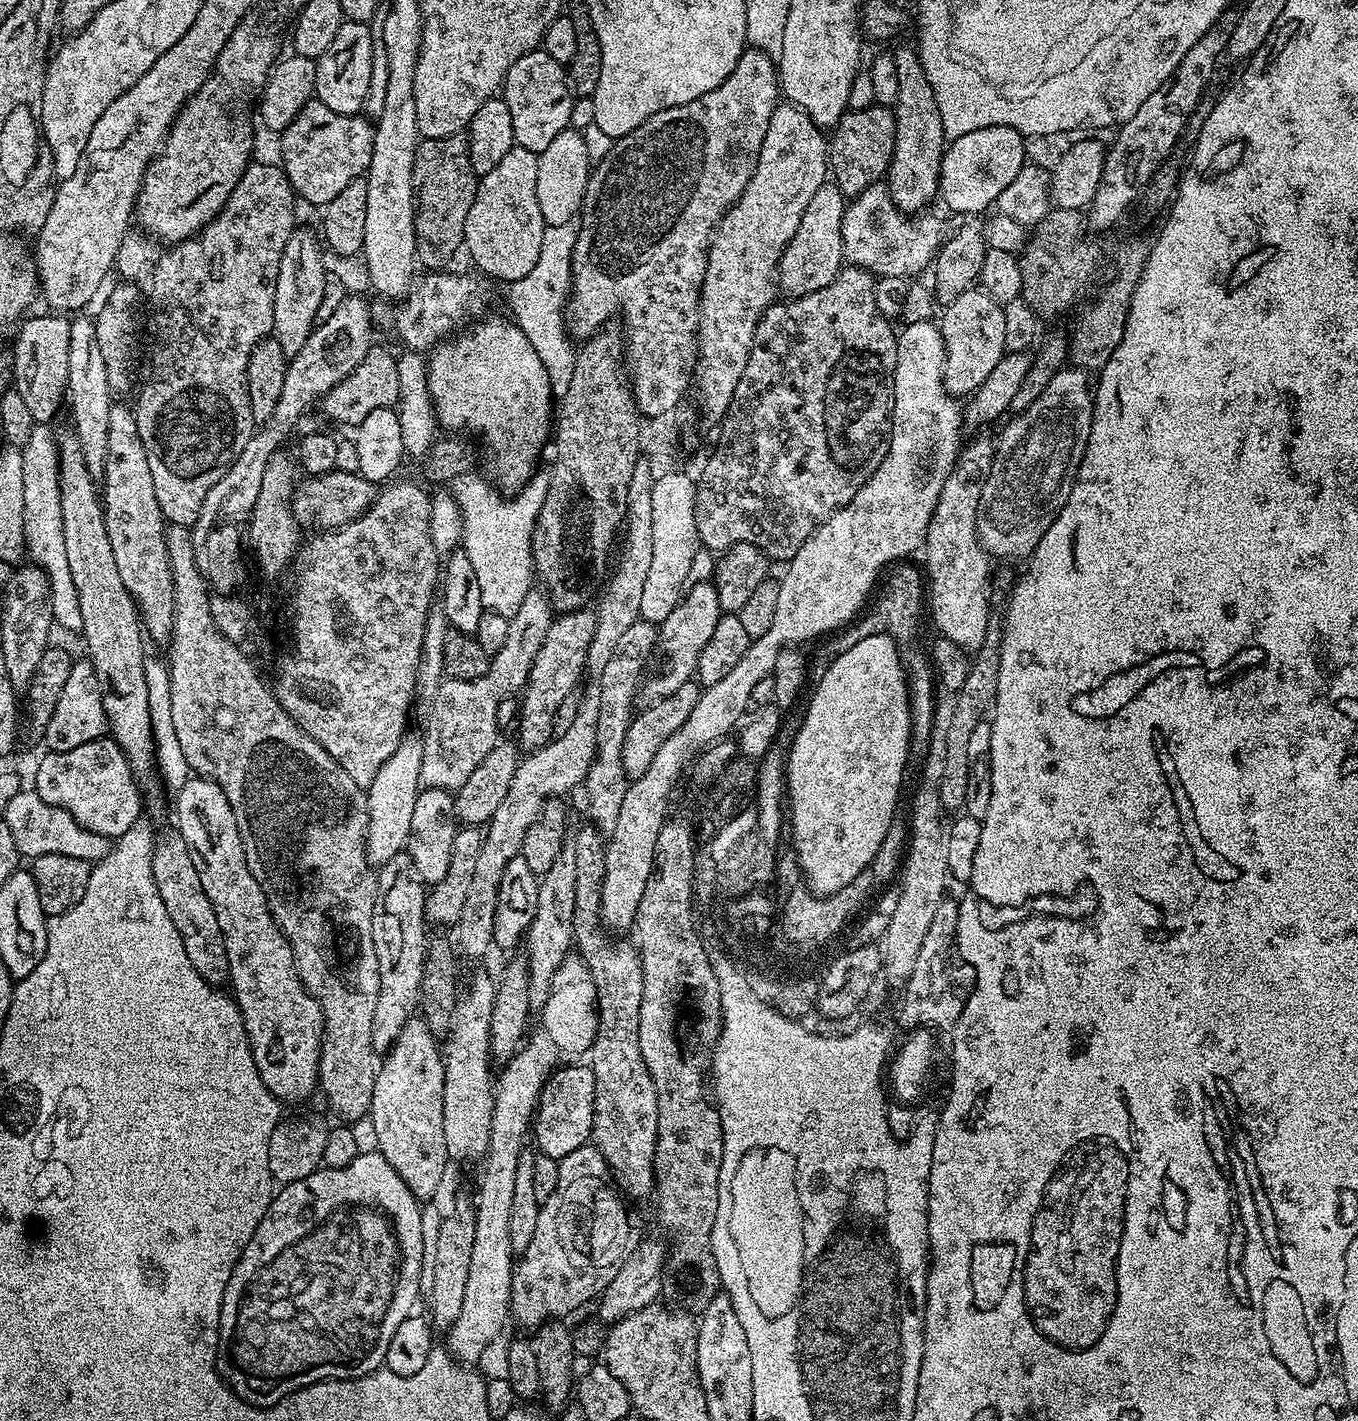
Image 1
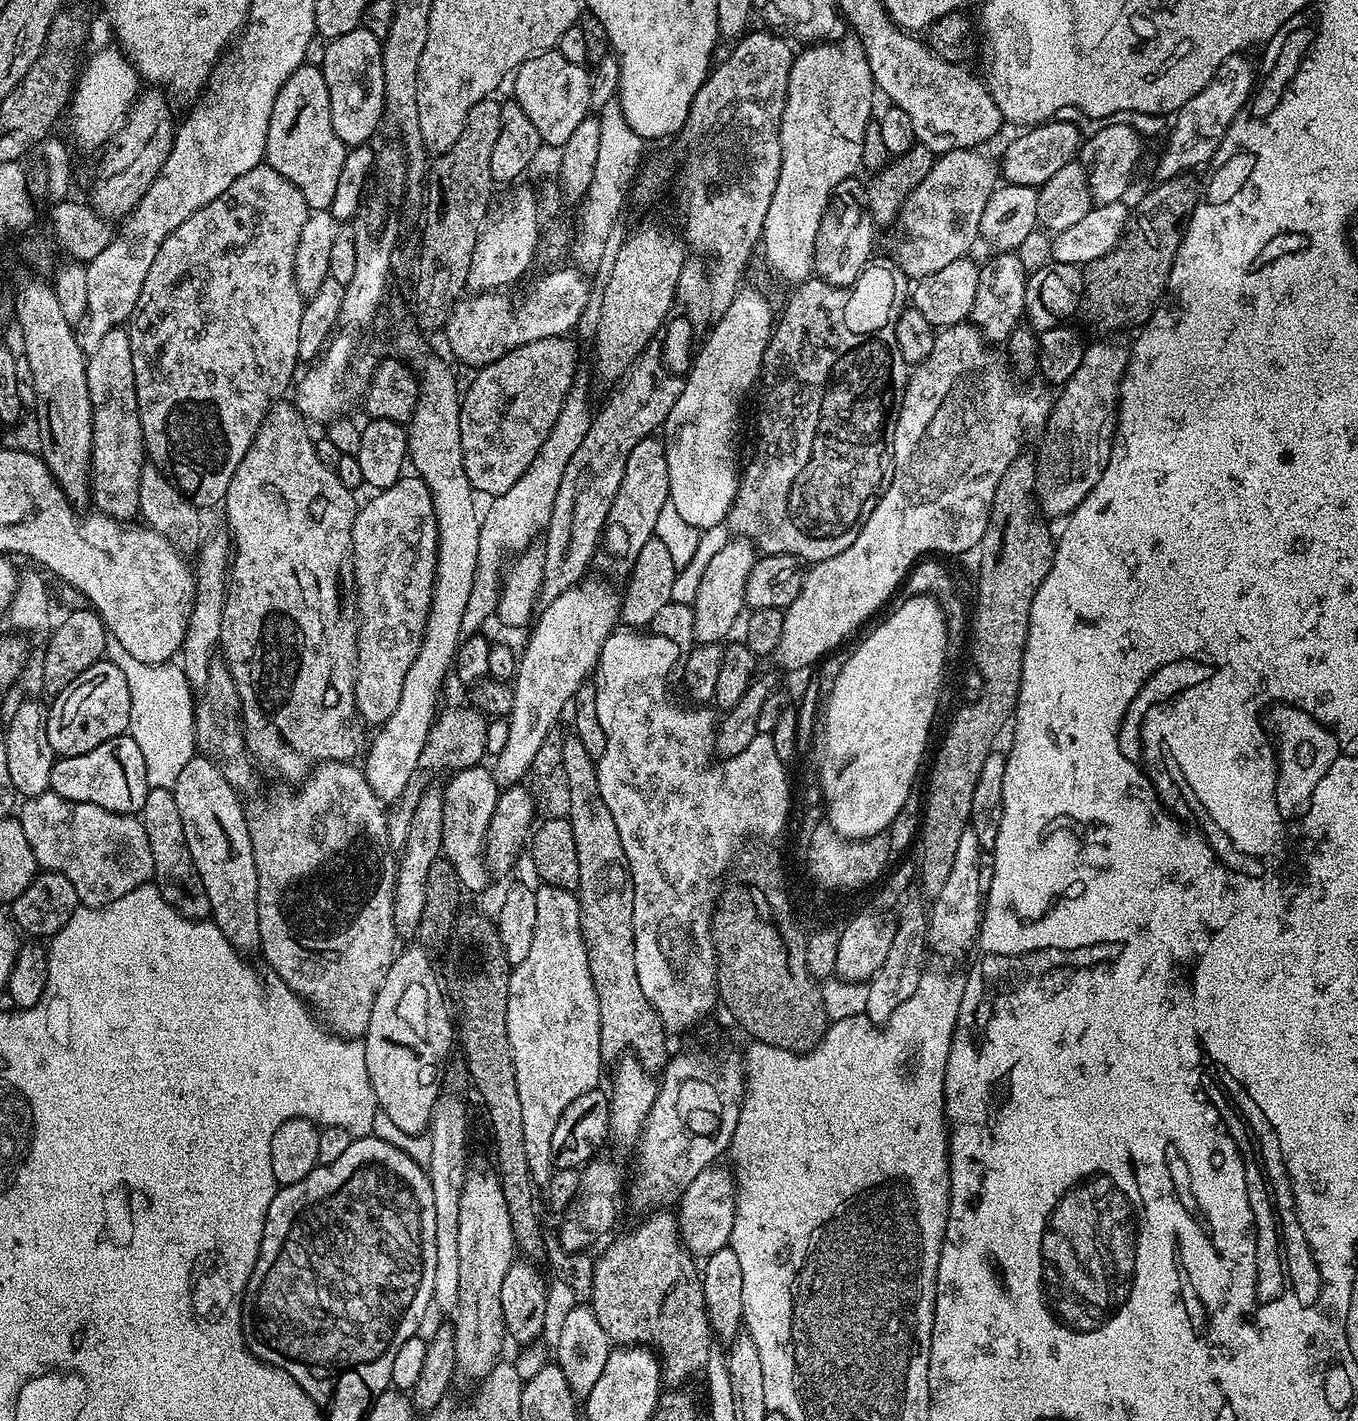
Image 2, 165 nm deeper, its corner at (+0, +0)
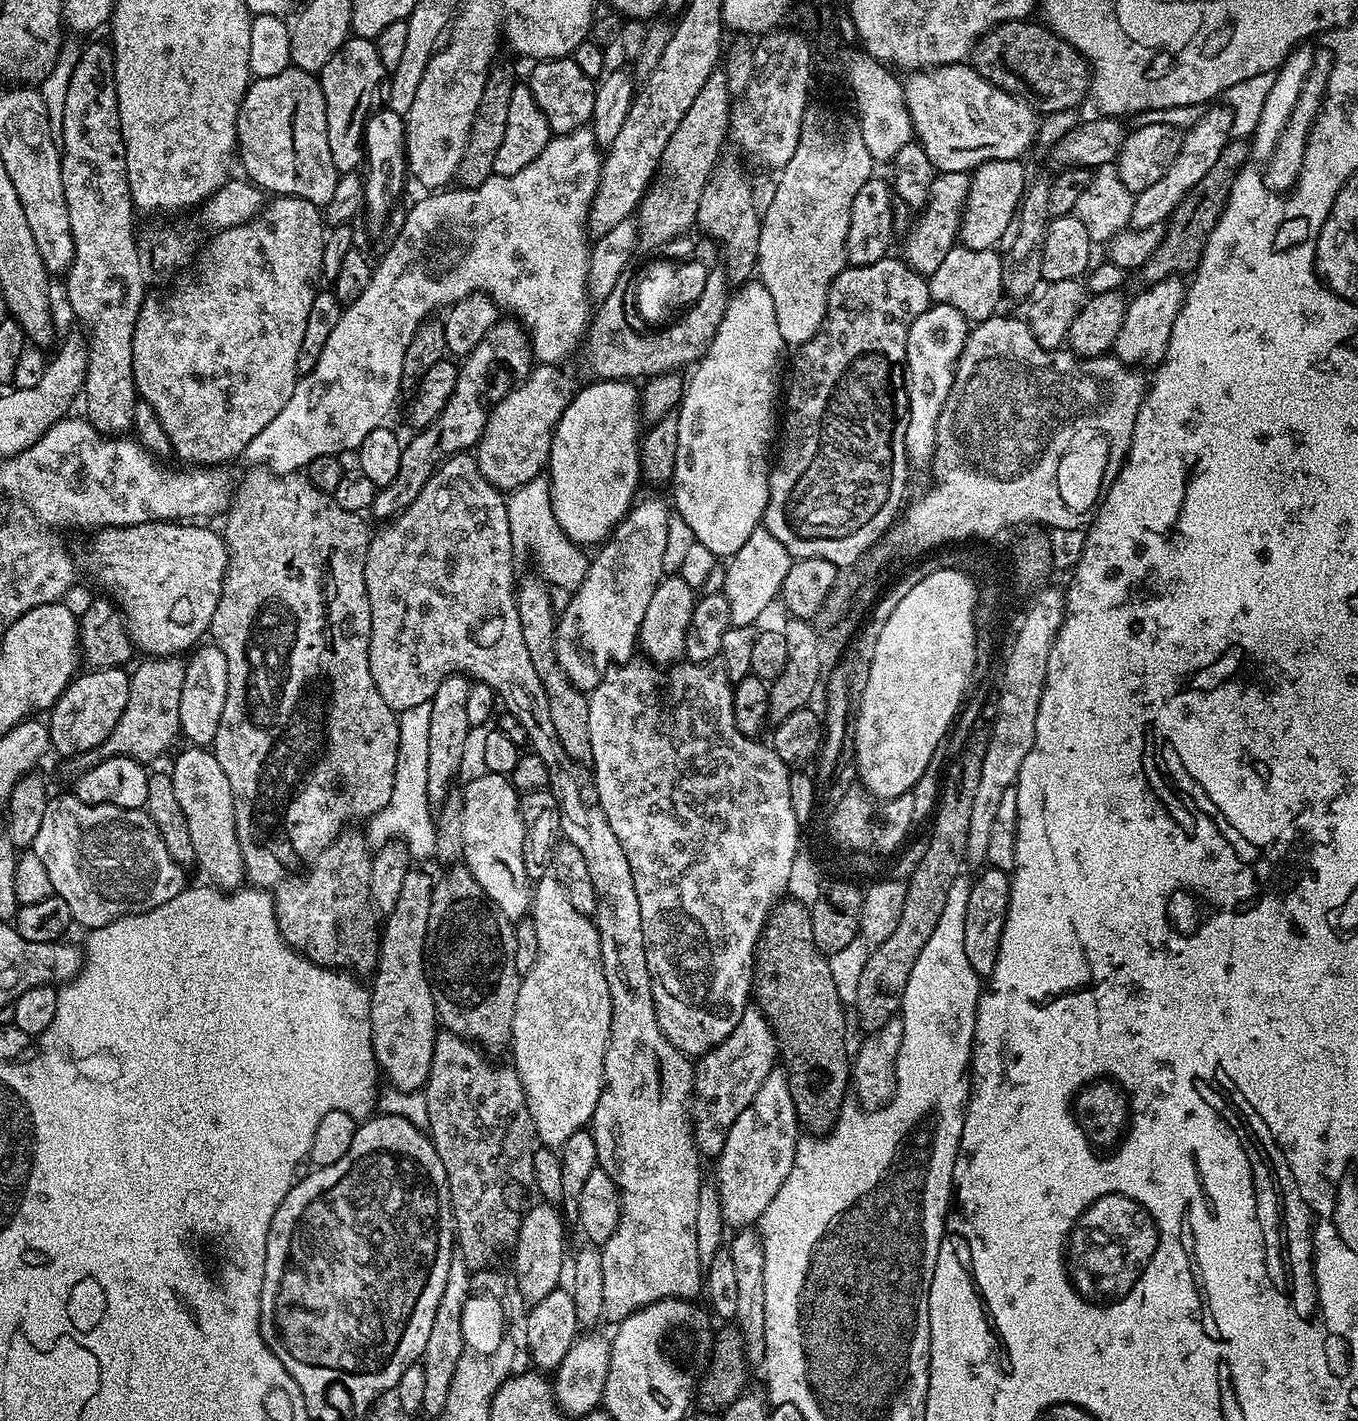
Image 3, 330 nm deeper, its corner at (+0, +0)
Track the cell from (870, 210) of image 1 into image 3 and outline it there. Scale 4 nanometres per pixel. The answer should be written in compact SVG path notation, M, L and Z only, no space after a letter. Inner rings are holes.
M1019 159L990 160L971 173L968 181L968 197L964 199L964 210L960 218L958 233L959 243L963 247L974 250L995 249L996 243L1004 235L1005 237L1009 235L1026 191L1022 164Z

